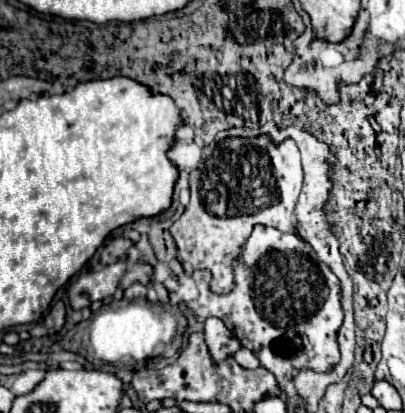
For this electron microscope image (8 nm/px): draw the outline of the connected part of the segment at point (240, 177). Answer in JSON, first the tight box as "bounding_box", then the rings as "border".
{"bounding_box":[170,136,302,294],"border":[[[266,136],[260,138],[228,138],[222,140],[212,154],[212,158],[190,174],[190,204],[184,210],[182,218],[176,220],[170,228],[170,234],[178,246],[180,260],[190,264],[192,268],[208,268],[212,272],[210,288],[216,294],[226,294],[234,286],[234,262],[248,240],[252,228],[256,224],[274,226],[282,232],[290,232],[294,228],[294,206],[302,186],[302,166],[300,152],[294,140],[284,140],[280,146],[274,146]]]}

